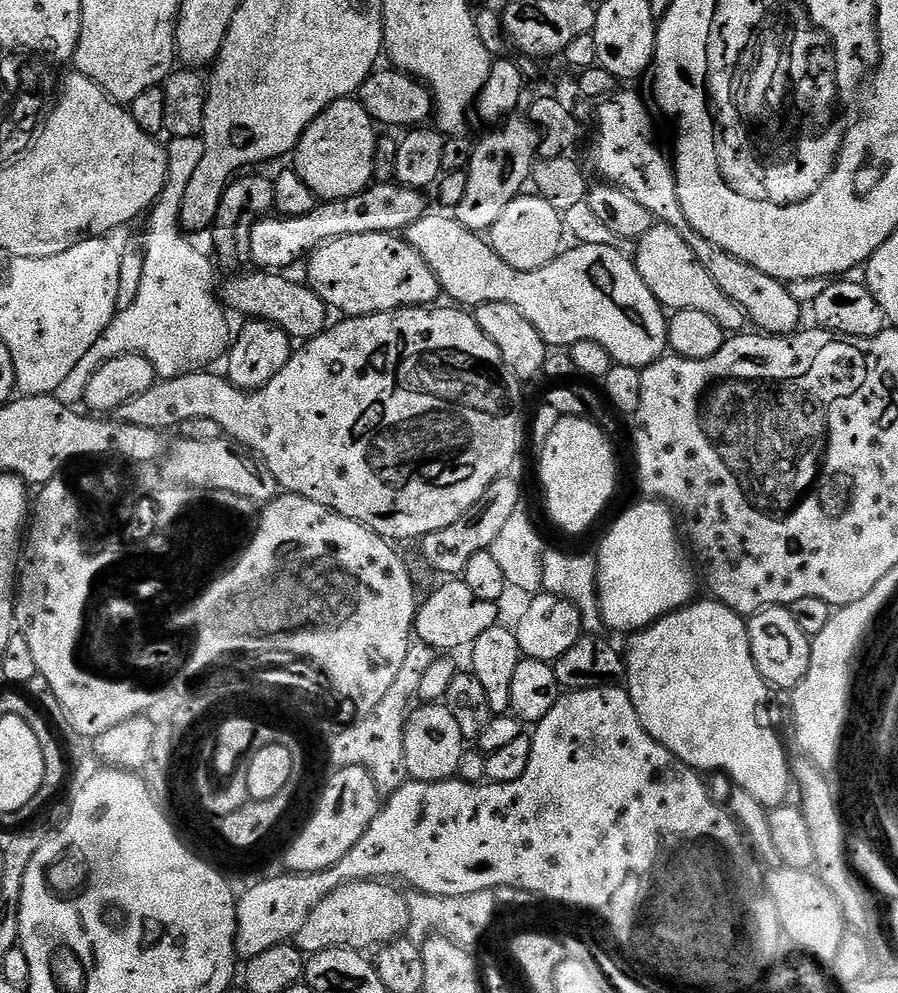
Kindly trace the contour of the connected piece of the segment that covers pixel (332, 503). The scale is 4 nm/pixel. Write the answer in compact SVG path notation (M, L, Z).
M460 306L440 307L399 308L373 316L341 319L341 324L333 323L322 335L297 347L286 366L282 366L282 370L278 370L278 374L274 374L274 378L270 378L266 386L254 392L245 392L242 388L234 387L223 375L215 376L212 370L187 372L169 380L160 380L150 386L146 394L138 394L138 398L130 398L130 402L116 409L115 419L130 426L142 426L146 430L160 432L164 428L179 429L180 424L190 418L211 418L213 422L218 422L218 426L222 426L227 439L259 457L270 470L270 474L274 474L277 485L285 493L304 496L310 502L318 502L346 518L365 524L371 532L377 532L389 542L419 541L462 518L482 498L491 484L509 471L507 468L515 462L516 455L520 452L520 443L524 440L524 396L520 393L521 381L508 369L506 362L502 362L498 346L494 346L494 342L490 342L490 338L482 334L471 311Z

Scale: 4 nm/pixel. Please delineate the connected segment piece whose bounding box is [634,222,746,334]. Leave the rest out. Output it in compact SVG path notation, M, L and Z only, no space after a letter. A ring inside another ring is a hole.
M656 222L650 230L646 230L646 234L636 245L634 263L638 274L642 274L642 282L650 286L650 294L654 294L656 301L664 305L665 309L677 312L702 310L702 314L710 314L710 318L714 318L714 322L718 322L725 333L740 334L745 331L744 310L726 294L722 294L706 266L702 266L694 250L690 250L686 238L682 238L682 234L669 224Z

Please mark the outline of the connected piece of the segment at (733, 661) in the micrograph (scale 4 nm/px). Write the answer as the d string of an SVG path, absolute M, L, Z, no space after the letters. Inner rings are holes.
M715 598L697 599L687 608L654 621L631 637L626 647L626 691L642 726L662 746L666 746L689 768L729 772L733 785L758 798L771 810L781 807L790 786L790 757L780 736L764 721L769 685L765 684L750 654L750 638L745 617Z

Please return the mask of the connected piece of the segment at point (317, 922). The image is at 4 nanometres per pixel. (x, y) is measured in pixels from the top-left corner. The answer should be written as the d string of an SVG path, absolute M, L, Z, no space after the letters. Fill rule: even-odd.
M356 880L353 884L338 886L310 914L294 943L301 952L325 952L331 948L353 950L379 949L392 940L399 940L408 931L408 912L405 893L395 892L393 885L379 880Z

